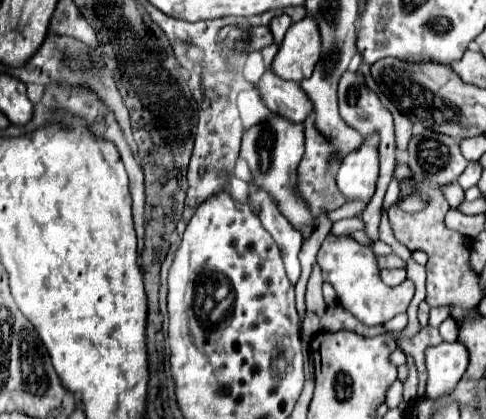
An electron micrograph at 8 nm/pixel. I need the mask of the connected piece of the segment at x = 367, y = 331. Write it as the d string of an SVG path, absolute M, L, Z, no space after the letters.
M339 305L327 307L327 313L320 319L320 327L321 330L326 330L326 332L337 332L340 330L355 331L355 333L359 333L363 337L375 337L375 335L387 333L383 325L377 325L377 327L361 325L359 319L349 315L349 311L341 309Z

